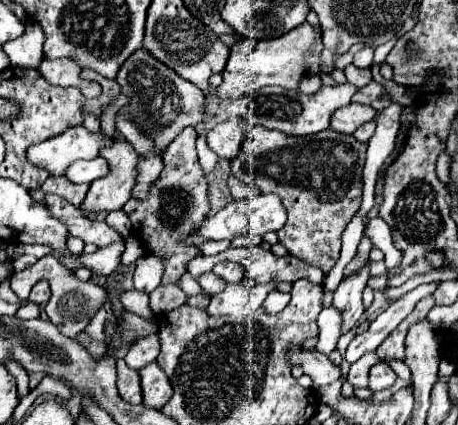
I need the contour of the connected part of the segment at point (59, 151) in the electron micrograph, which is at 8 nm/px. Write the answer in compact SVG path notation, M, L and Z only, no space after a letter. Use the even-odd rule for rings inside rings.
M72 127L56 137L30 145L26 151L28 163L46 169L50 175L64 175L68 165L78 159L94 159L100 147L110 145L102 133L90 133L84 127Z

